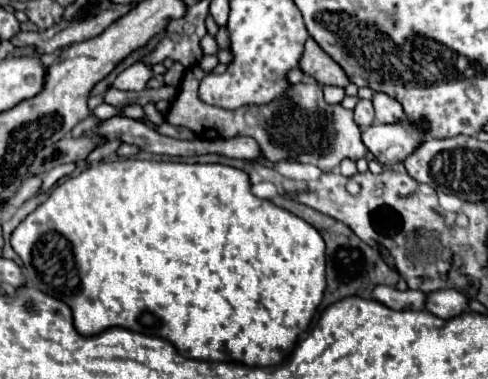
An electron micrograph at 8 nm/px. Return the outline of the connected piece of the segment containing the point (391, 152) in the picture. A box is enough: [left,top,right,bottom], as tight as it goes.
[362,121,422,167]

